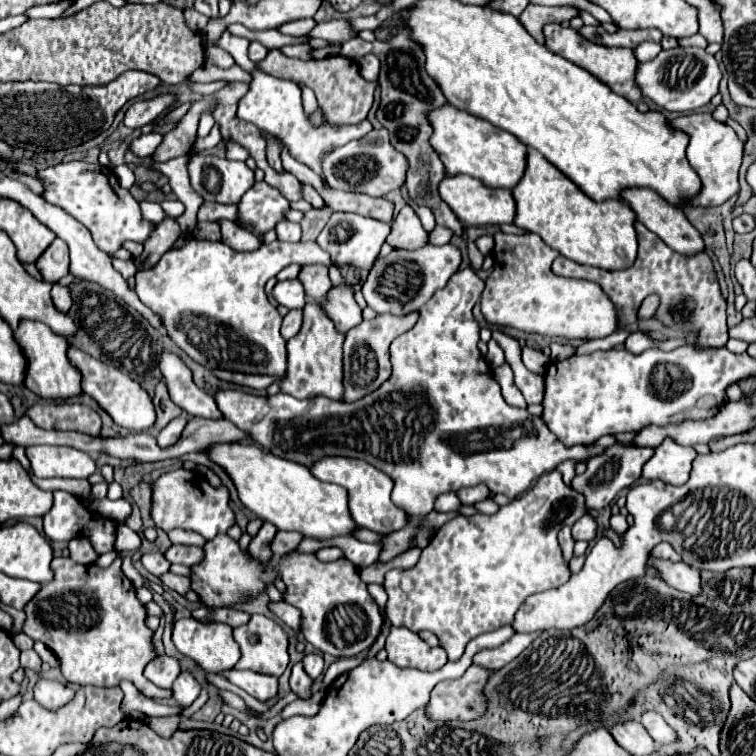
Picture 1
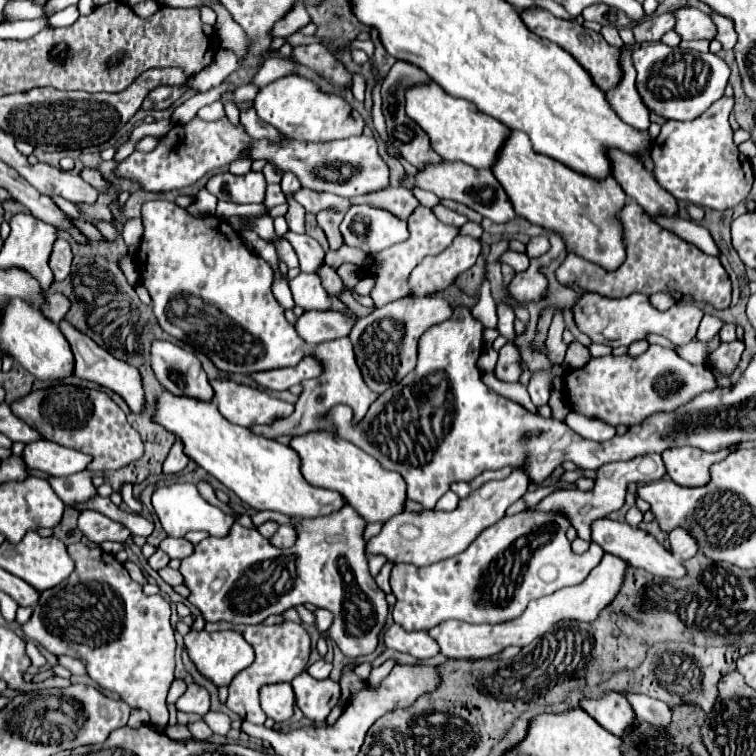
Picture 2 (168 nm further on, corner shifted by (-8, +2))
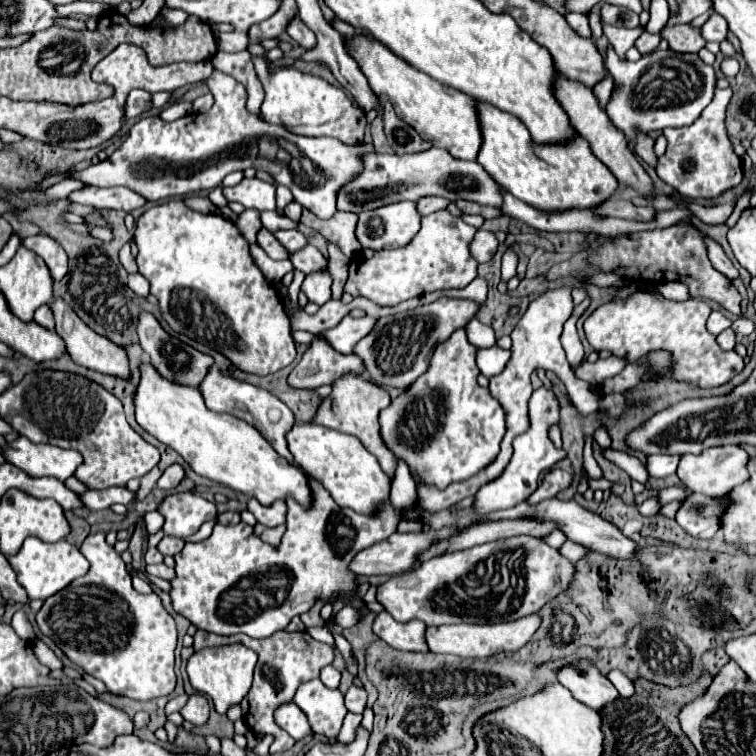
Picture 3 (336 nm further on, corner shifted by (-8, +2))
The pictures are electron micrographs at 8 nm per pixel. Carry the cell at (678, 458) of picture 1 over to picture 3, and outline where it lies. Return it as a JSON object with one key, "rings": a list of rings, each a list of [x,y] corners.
{"rings":[[[716,446],[716,448],[706,448],[702,454],[684,454],[678,466],[678,478],[686,484],[688,490],[698,492],[698,494],[714,494],[714,496],[724,496],[732,492],[734,486],[744,484],[750,474],[748,474],[748,460],[750,454],[742,446]]]}

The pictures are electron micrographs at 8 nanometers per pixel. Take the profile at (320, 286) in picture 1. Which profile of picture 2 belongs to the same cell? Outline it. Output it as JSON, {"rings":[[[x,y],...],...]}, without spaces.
{"rings":[[[286,232],[286,238],[290,240],[290,244],[294,246],[298,260],[300,260],[300,270],[306,274],[316,274],[320,270],[320,266],[324,264],[324,250],[322,246],[310,238],[308,234],[294,234],[294,232]]]}

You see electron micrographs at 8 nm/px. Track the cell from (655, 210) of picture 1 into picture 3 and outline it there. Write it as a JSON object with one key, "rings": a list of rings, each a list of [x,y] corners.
{"rings":[[[556,78],[554,80],[554,96],[556,100],[562,104],[564,112],[568,114],[570,118],[570,124],[574,126],[574,130],[584,138],[588,140],[590,144],[590,150],[594,152],[594,156],[616,176],[618,182],[626,182],[630,188],[638,190],[638,192],[644,192],[648,194],[652,190],[652,180],[650,176],[644,172],[642,164],[636,160],[636,156],[630,152],[628,148],[628,142],[624,138],[624,134],[612,126],[610,118],[606,116],[606,112],[600,108],[598,104],[598,98],[594,96],[592,88],[584,86],[582,82],[576,82],[576,80],[568,80],[568,78]]]}

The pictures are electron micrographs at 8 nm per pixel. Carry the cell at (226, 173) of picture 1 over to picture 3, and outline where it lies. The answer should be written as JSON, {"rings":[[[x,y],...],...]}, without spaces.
{"rings":[[[244,178],[232,188],[224,188],[224,196],[230,202],[240,202],[244,208],[276,210],[276,186],[258,178]]]}

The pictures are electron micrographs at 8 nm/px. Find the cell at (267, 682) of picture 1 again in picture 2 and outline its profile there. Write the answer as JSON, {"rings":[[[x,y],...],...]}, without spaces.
{"rings":[[[288,682],[280,684],[266,684],[260,688],[260,706],[276,722],[284,722],[292,716],[292,704],[294,704],[294,692]]]}

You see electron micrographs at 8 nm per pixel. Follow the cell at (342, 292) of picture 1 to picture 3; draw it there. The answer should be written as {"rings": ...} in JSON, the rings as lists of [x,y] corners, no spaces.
{"rings":[[[310,244],[304,246],[304,248],[300,248],[298,252],[290,254],[290,262],[294,264],[296,270],[300,270],[304,274],[310,274],[314,270],[322,270],[322,268],[328,266],[328,260],[320,254],[320,250],[314,248],[314,246],[310,246]]]}

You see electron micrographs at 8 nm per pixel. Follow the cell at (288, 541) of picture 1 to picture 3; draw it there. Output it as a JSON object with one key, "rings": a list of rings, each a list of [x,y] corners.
{"rings":[[[278,526],[278,528],[264,528],[264,532],[260,534],[260,538],[262,538],[266,544],[276,546],[276,544],[282,540],[284,530],[286,530],[286,526]]]}

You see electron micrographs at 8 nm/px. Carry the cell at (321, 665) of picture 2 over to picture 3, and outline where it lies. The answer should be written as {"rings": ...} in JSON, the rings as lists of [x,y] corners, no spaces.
{"rings":[[[324,666],[322,672],[320,672],[320,680],[328,688],[338,688],[338,684],[340,684],[340,672],[334,666]]]}

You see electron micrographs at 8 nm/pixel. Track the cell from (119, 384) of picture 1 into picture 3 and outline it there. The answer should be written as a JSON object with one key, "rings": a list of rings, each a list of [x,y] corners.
{"rings":[[[54,298],[50,302],[50,310],[54,314],[56,320],[56,334],[64,340],[66,352],[72,356],[72,360],[84,368],[102,372],[102,374],[110,374],[110,376],[118,376],[118,378],[128,378],[128,356],[124,352],[124,348],[116,346],[114,342],[110,342],[108,338],[102,338],[100,334],[96,334],[92,328],[88,328],[78,314],[62,300],[62,298]]]}

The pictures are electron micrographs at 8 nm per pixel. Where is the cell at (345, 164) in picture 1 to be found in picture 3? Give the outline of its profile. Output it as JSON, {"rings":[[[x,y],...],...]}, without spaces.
{"rings":[[[214,70],[208,78],[210,92],[214,94],[214,106],[204,114],[186,114],[174,122],[164,122],[160,116],[148,116],[138,120],[128,138],[98,164],[90,164],[78,170],[74,178],[84,180],[90,186],[126,186],[146,200],[162,200],[170,196],[196,194],[222,186],[226,174],[236,170],[264,170],[276,184],[288,186],[294,200],[326,220],[336,212],[334,194],[346,178],[354,178],[362,164],[358,158],[374,150],[372,144],[346,146],[334,138],[308,138],[288,132],[284,126],[266,122],[260,114],[252,114],[246,108],[246,88],[232,76]]]}

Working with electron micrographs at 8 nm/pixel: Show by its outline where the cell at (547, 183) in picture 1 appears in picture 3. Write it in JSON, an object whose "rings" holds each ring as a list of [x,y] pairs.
{"rings":[[[478,100],[476,108],[482,132],[482,146],[476,160],[518,200],[540,210],[594,208],[598,202],[608,200],[616,192],[618,180],[602,162],[598,162],[598,158],[594,158],[582,136],[574,136],[570,142],[562,144],[538,144],[516,116]]]}

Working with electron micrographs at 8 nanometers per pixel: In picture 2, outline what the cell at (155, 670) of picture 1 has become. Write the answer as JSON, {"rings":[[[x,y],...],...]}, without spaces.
{"rings":[[[182,678],[174,680],[174,682],[170,684],[170,690],[168,690],[168,702],[174,704],[174,702],[184,694],[184,690],[186,690],[186,682],[184,682]]]}

